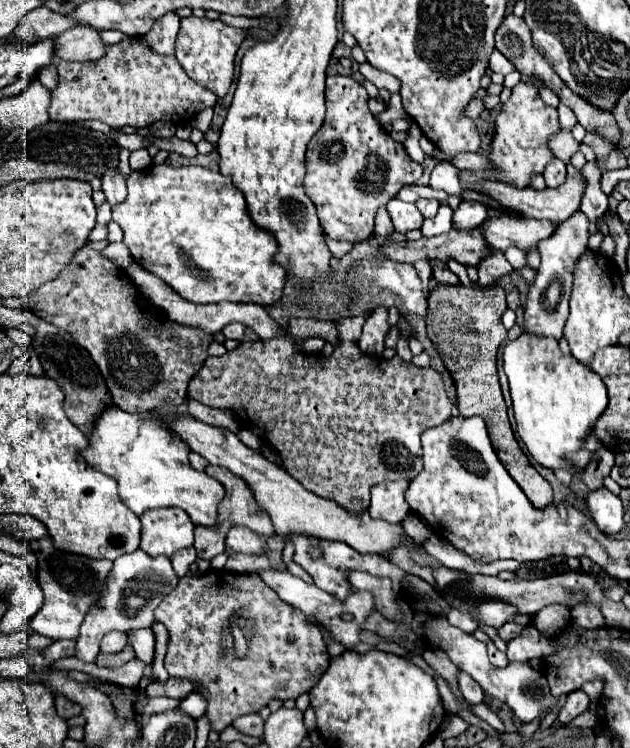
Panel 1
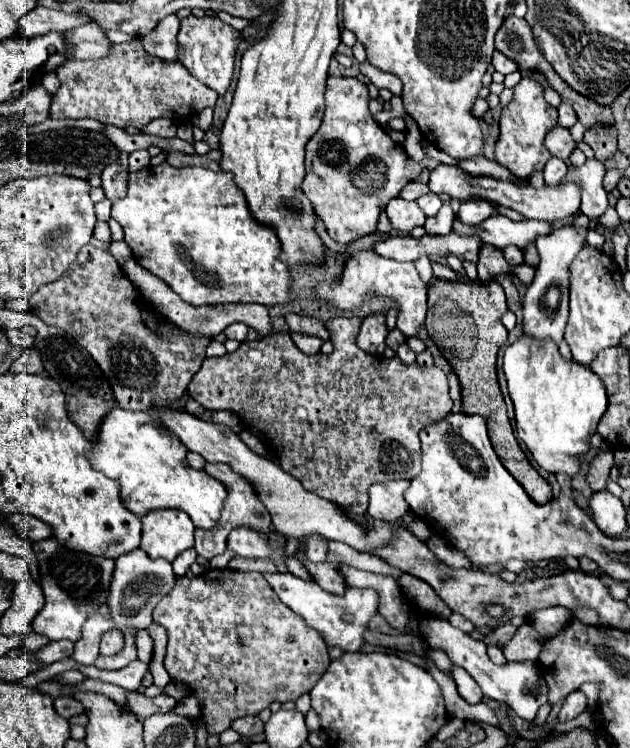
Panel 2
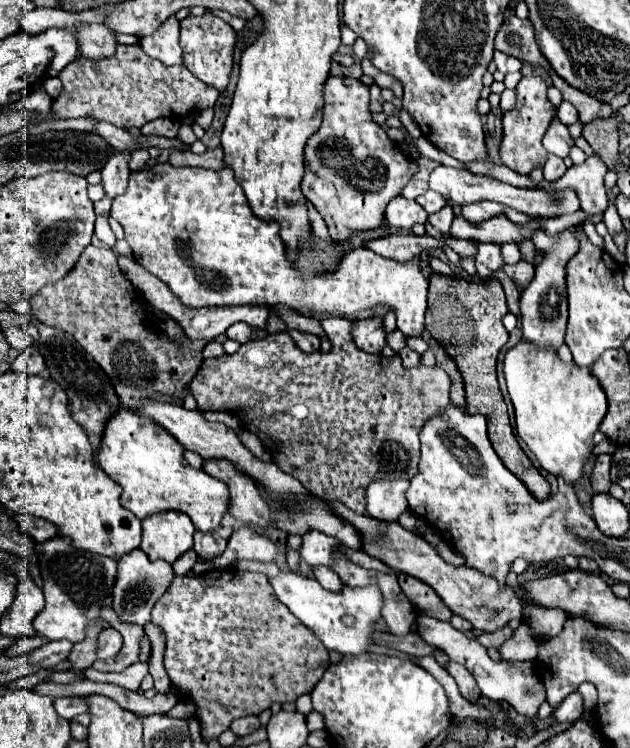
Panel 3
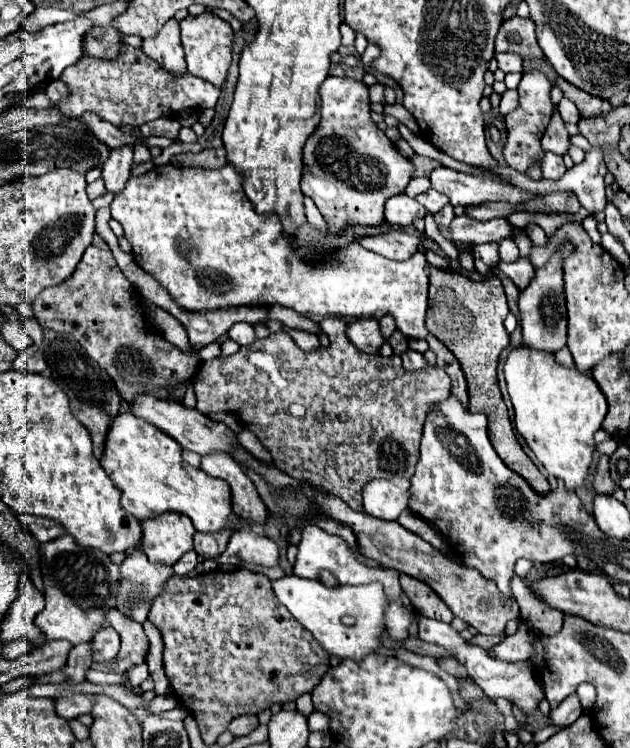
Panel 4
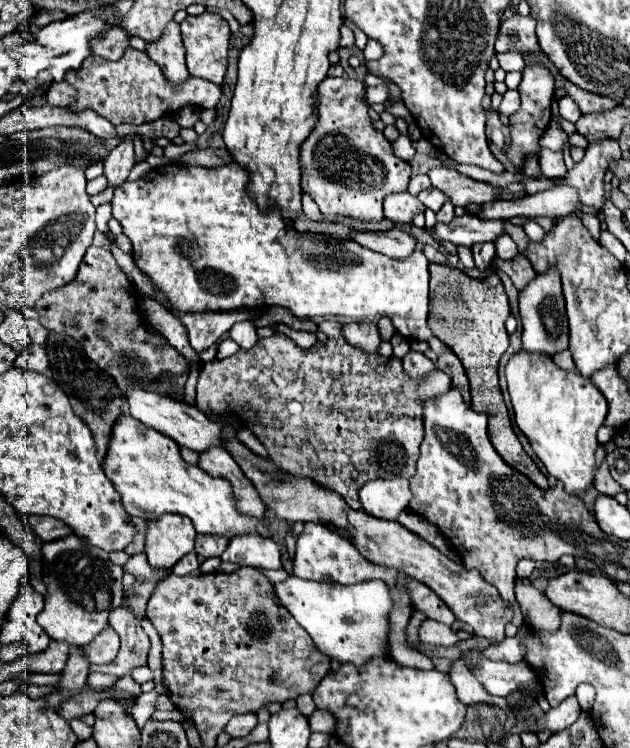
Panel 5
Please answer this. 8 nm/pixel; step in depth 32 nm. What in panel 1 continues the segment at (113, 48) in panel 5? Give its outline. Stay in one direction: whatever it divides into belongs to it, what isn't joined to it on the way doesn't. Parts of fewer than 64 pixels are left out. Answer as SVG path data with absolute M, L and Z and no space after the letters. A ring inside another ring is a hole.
M74 26L66 32L60 32L52 36L56 40L56 56L60 60L70 60L70 62L92 62L104 56L104 42L100 40L98 30L88 28L88 26Z

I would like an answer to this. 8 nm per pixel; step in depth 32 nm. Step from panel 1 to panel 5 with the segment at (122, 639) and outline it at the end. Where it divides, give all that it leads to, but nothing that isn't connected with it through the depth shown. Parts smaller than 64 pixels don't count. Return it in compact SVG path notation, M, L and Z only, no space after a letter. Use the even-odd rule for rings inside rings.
M104 628L104 632L100 632L100 636L96 636L96 640L92 640L92 644L88 644L84 648L84 652L88 654L90 664L110 664L120 648L120 638L114 632L114 628Z

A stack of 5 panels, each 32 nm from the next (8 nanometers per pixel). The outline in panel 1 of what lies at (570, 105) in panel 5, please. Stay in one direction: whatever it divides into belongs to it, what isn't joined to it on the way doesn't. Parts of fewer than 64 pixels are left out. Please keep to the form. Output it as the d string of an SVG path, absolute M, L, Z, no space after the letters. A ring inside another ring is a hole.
M564 104L558 106L558 116L560 116L560 128L562 130L572 130L576 126L576 116L572 110L568 110Z

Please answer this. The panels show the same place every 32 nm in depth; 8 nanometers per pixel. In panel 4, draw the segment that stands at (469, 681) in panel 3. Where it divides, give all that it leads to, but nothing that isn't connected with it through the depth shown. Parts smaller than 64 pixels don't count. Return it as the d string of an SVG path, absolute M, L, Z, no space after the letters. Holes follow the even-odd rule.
M440 658L436 661L440 668L455 677L470 677L465 666L454 660L454 658Z

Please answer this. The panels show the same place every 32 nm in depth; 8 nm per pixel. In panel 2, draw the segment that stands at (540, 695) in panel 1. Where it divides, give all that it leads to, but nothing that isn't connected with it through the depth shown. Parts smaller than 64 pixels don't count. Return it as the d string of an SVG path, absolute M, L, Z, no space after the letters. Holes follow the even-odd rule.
M426 618L420 622L420 630L422 630L422 638L428 642L430 648L444 650L456 666L462 666L478 682L484 696L506 702L522 720L532 722L538 714L538 708L542 704L550 704L544 676L540 676L540 670L532 662L508 662L504 666L496 666L490 662L484 642L474 640L470 634L454 628L444 618Z

